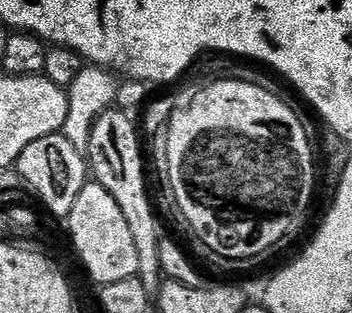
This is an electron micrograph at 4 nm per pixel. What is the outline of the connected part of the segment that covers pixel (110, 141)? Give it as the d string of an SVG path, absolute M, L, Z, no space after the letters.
M109 109L101 113L90 133L86 162L95 182L101 183L106 189L106 193L110 193L110 197L114 197L114 201L118 201L118 209L122 209L122 217L126 217L126 225L130 225L130 233L134 236L134 249L138 249L136 274L140 276L142 285L146 285L148 291L156 293L159 292L162 282L160 258L158 257L162 232L160 232L160 223L156 220L156 211L152 208L152 199L148 196L148 187L144 184L144 159L146 163L146 155L145 152L144 155L140 152L140 135L136 132L135 125L132 124L132 118L131 114L119 109Z

